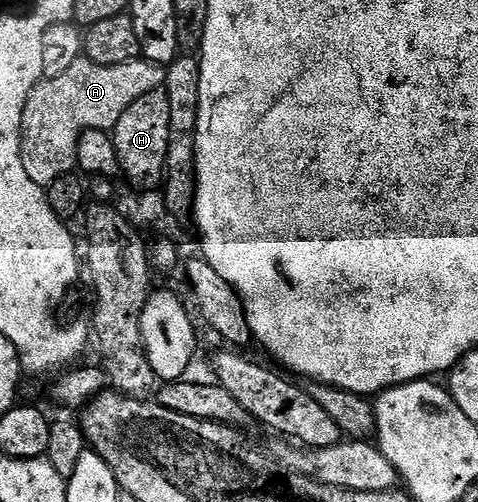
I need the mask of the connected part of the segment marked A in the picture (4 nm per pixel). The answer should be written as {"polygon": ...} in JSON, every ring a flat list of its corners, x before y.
{"polygon":[[80,59,73,67,61,71,61,75,40,81,25,103,23,116,23,162,29,179,46,187,53,179,72,172,76,168,77,143,83,132,86,129,111,131,141,95,163,89,165,78,166,68,151,61,136,59,117,63,117,67,105,67]]}

